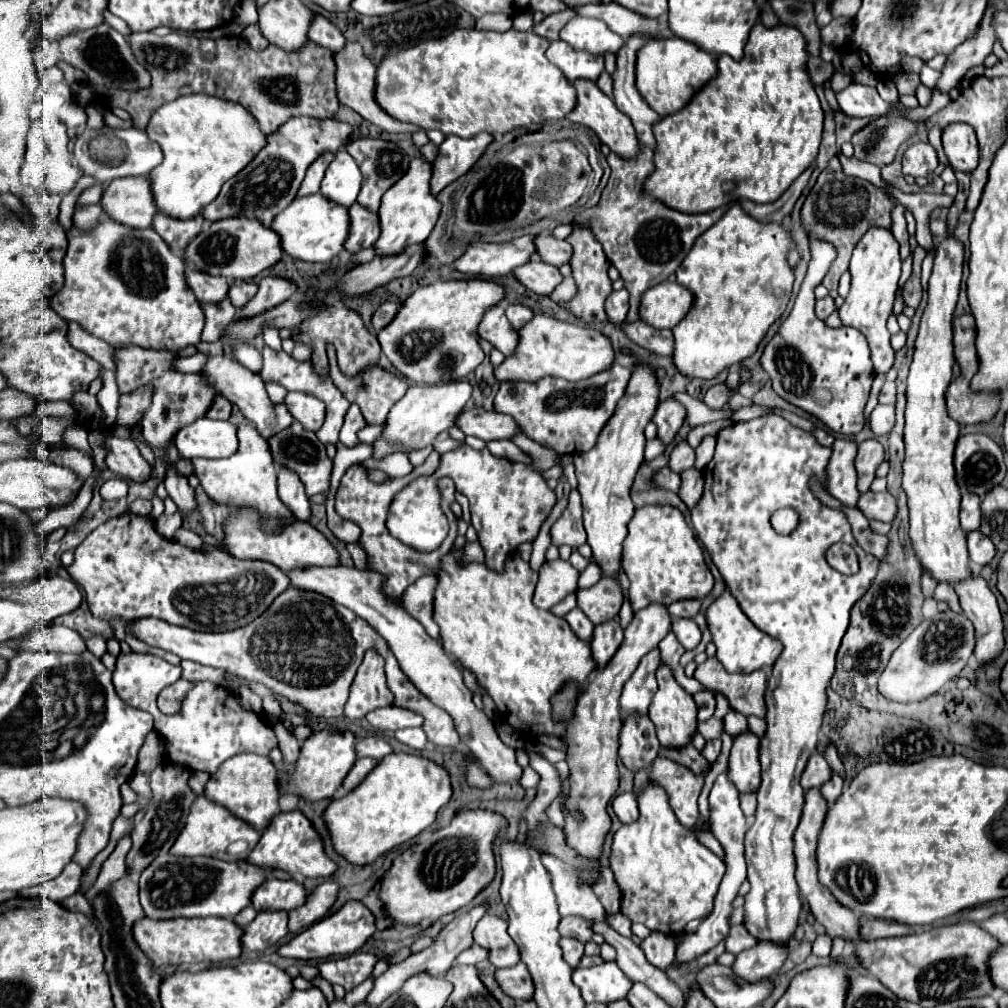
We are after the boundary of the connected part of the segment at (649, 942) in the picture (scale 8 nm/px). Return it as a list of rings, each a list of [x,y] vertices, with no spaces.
[[[651,933],[647,939],[641,941],[641,949],[643,949],[647,961],[661,969],[665,969],[669,963],[673,963],[673,955],[677,951],[673,937],[667,933]]]

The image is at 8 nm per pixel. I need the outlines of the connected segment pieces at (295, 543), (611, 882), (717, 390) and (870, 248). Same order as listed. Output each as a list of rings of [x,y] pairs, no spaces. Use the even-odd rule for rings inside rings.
[[[231,511],[225,523],[225,545],[229,553],[233,553],[239,559],[269,561],[283,571],[293,571],[293,567],[327,567],[341,563],[333,543],[311,523],[295,521],[289,527],[285,527],[281,535],[265,535],[263,531],[259,531],[257,517],[251,511]]]
[[[603,867],[601,869],[601,879],[599,883],[593,887],[595,895],[599,897],[601,905],[605,907],[607,913],[617,913],[619,911],[619,899],[621,899],[621,889],[617,887],[617,881],[615,881],[615,875],[609,867]]]
[[[725,383],[713,385],[711,389],[707,389],[703,401],[705,401],[705,405],[709,409],[721,409],[729,401],[729,389],[727,389],[727,385]]]
[[[869,227],[869,231],[857,243],[853,257],[851,257],[851,289],[845,297],[845,303],[839,309],[843,325],[859,329],[871,347],[871,361],[875,373],[887,373],[893,365],[895,351],[891,347],[891,335],[885,327],[887,317],[891,315],[897,281],[901,277],[901,257],[899,257],[899,243],[893,237],[891,229],[885,227]]]

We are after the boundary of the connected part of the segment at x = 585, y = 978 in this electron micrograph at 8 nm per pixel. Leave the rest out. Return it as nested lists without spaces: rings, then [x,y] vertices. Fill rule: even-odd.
[[[615,961],[593,965],[593,967],[579,967],[573,971],[573,983],[581,989],[585,1003],[611,1003],[617,999],[625,999],[629,987],[633,985],[631,979],[619,969]]]

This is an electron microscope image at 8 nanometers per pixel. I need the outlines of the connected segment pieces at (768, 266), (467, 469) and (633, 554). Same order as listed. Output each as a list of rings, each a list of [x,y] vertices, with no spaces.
[[[739,201],[709,231],[697,237],[687,259],[677,269],[677,281],[695,295],[689,315],[673,327],[673,361],[683,375],[713,379],[723,369],[755,353],[767,329],[789,303],[795,281],[787,263],[791,249],[795,249],[795,241],[789,229],[781,223],[755,221]]]
[[[463,445],[457,451],[445,453],[437,473],[451,477],[457,491],[469,499],[471,525],[479,535],[479,543],[485,551],[485,565],[491,571],[503,571],[505,559],[517,551],[521,543],[537,537],[543,521],[555,505],[555,493],[539,473],[525,463],[495,457],[487,447],[475,451],[469,445]]]
[[[639,507],[627,527],[629,533],[623,543],[621,565],[631,581],[629,601],[633,611],[645,609],[649,603],[667,607],[681,599],[703,599],[713,589],[713,575],[705,563],[703,549],[677,507]]]

